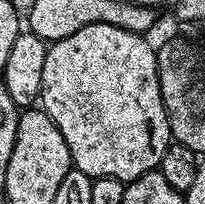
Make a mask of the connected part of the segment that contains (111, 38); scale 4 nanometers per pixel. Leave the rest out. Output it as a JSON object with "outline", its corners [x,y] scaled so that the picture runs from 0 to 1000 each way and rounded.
{"outline":[[[468,113],[385,142],[385,162],[346,162],[346,181],[307,181],[239,211],[229,299],[210,299],[210,417],[190,471],[190,525],[195,539],[239,559],[249,593],[268,593],[268,613],[288,613],[288,652],[307,652],[307,672],[327,691],[327,730],[356,775],[356,819],[429,858],[449,882],[498,877],[502,868],[541,868],[595,887],[673,877],[698,848],[771,833],[795,750],[824,725],[834,696],[824,549],[805,539],[805,500],[785,471],[776,270],[761,245],[746,255],[746,230],[717,196],[722,186],[707,172],[663,172],[620,142],[580,142],[561,123]]]}

